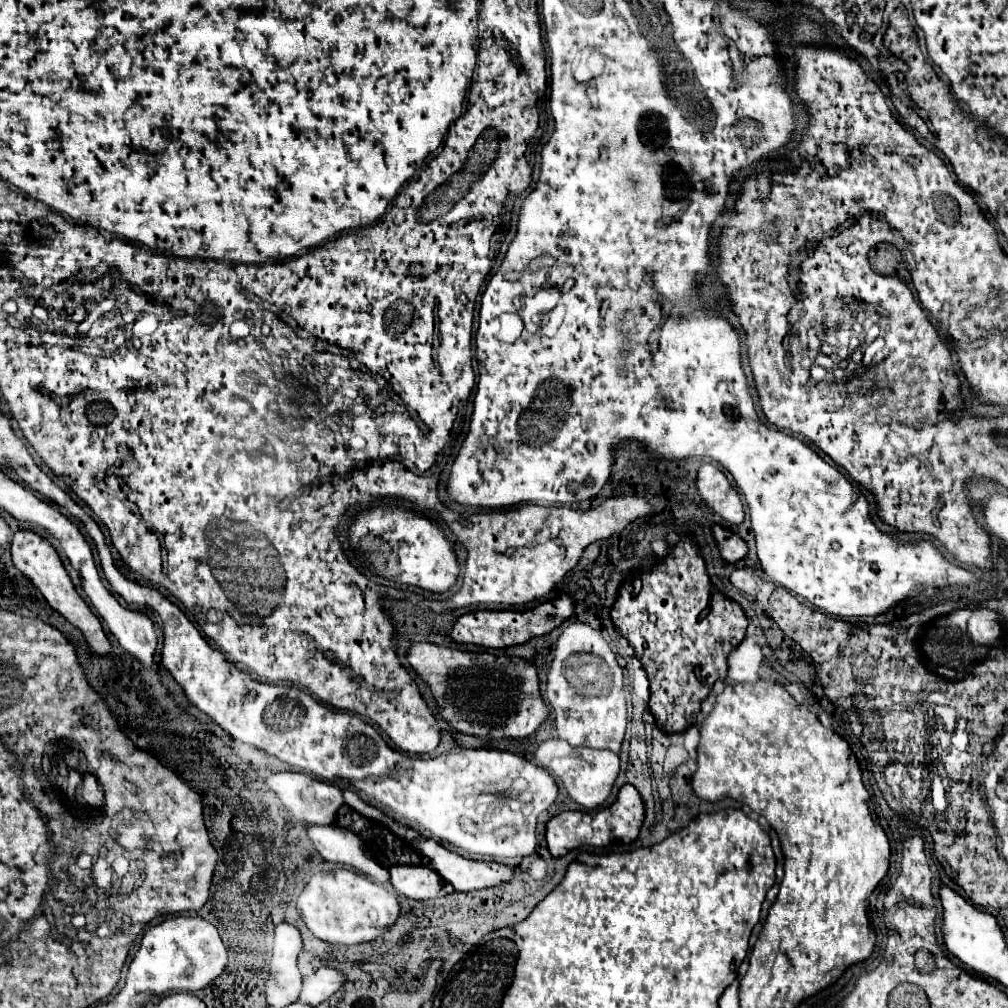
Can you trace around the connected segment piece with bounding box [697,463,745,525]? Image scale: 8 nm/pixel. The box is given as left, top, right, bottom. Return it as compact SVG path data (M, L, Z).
M711 463L701 465L697 473L697 491L701 499L707 503L707 507L717 515L721 515L725 521L735 525L743 523L745 513L739 493L735 491L735 487L729 483L729 479L719 467Z

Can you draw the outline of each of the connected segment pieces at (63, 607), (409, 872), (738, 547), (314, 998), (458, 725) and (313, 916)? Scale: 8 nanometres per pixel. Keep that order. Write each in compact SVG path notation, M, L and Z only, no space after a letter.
M17 531L11 539L11 557L13 557L13 563L15 567L27 575L31 579L31 583L43 593L43 597L47 599L47 603L57 611L61 613L69 623L73 623L75 627L79 627L89 643L89 647L97 653L107 653L111 651L111 645L109 645L109 639L105 637L103 629L101 629L101 623L99 619L91 613L89 605L77 595L57 551L53 549L53 545L49 541L45 541L43 537L39 537L37 533L33 531Z
M395 865L389 869L391 885L411 899L431 899L453 891L437 871L423 865Z
M713 525L711 529L719 547L719 555L725 563L737 563L747 555L747 543L739 535L723 529L721 525Z
M319 967L311 977L303 979L303 991L299 1001L307 1001L311 1007L317 1007L333 993L337 993L345 985L345 973L335 967Z
M417 643L409 649L407 659L415 673L429 683L443 719L461 733L483 739L521 739L535 733L549 717L549 707L539 693L537 669L521 657L463 653L433 643Z
M337 869L331 873L317 873L305 885L297 899L297 909L309 927L309 931L327 943L355 945L373 941L389 927L395 925L399 917L399 895L387 885L375 883L365 875L357 875L347 869Z

